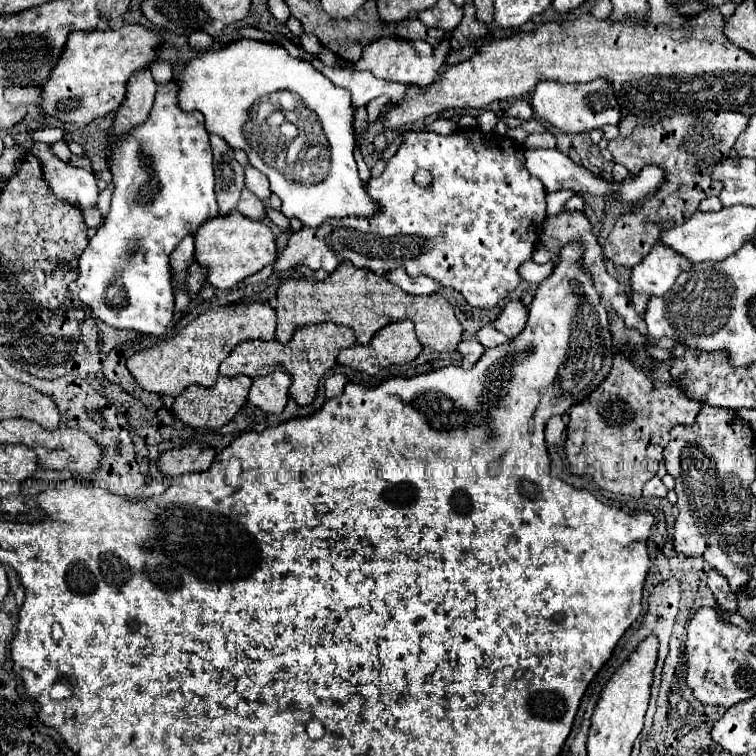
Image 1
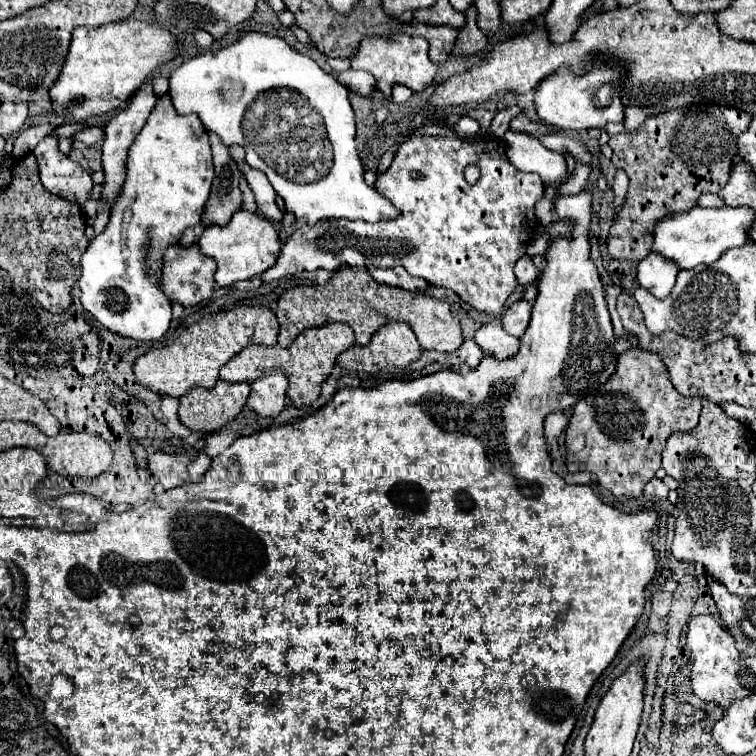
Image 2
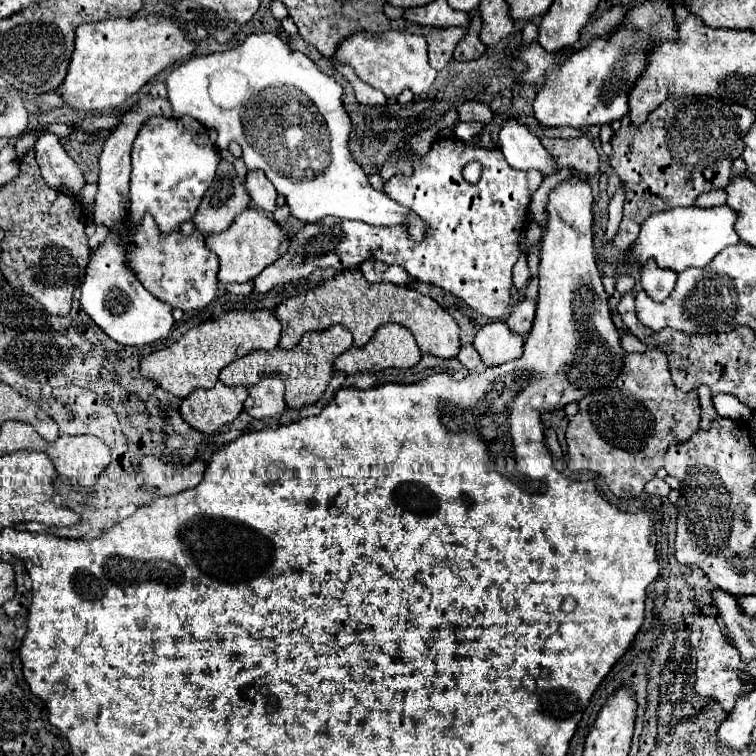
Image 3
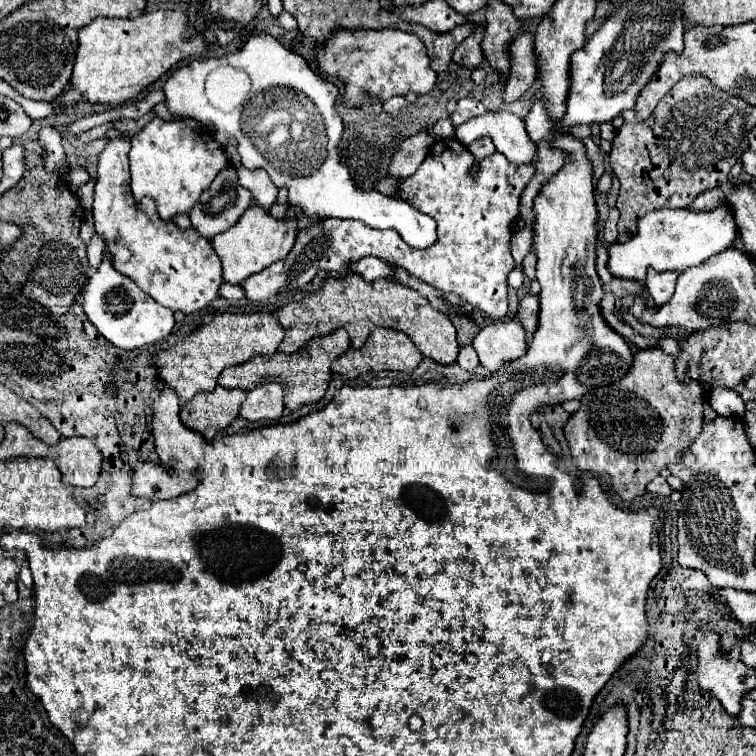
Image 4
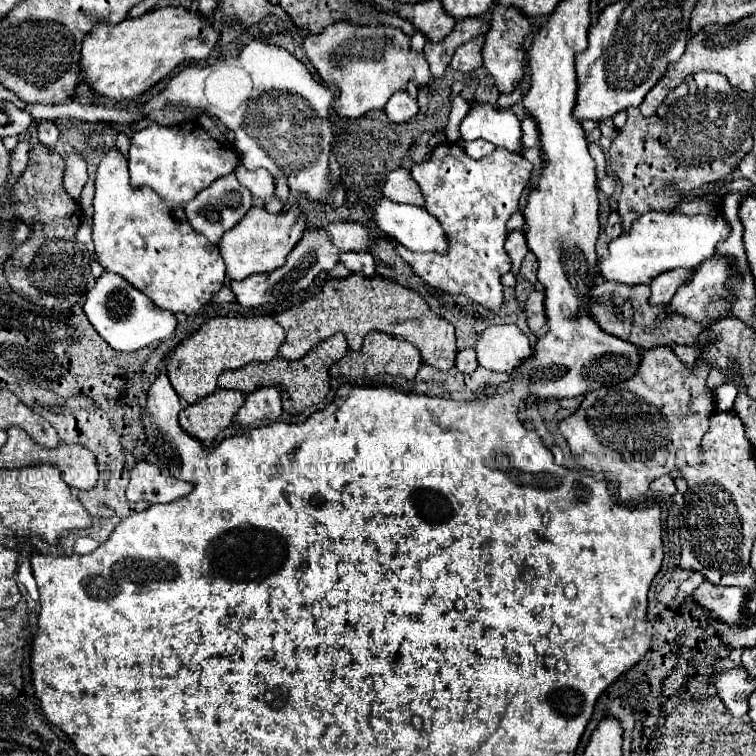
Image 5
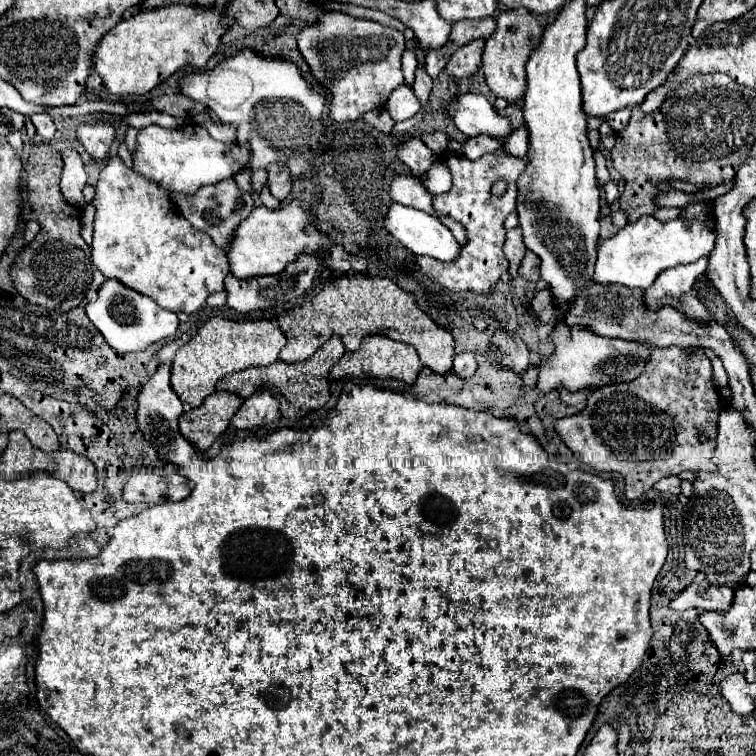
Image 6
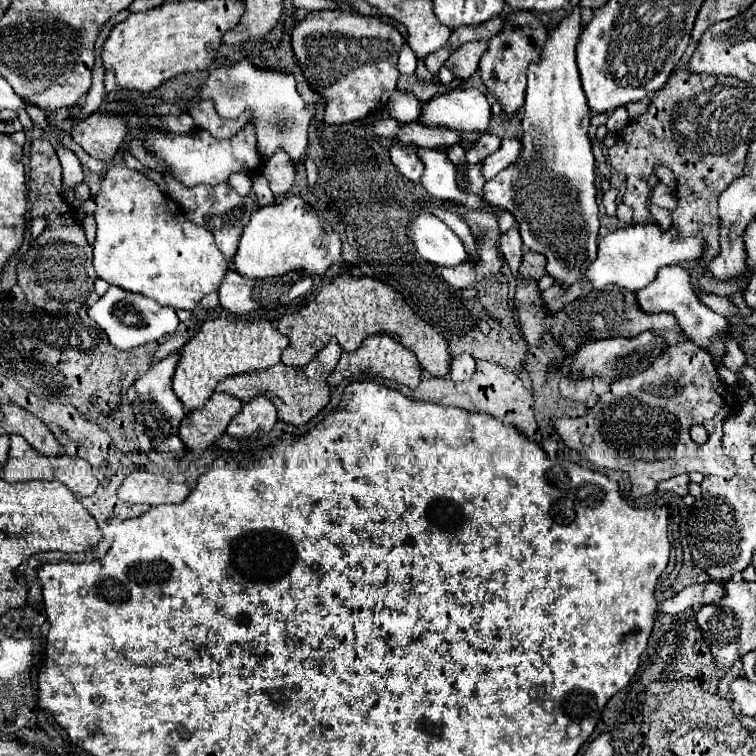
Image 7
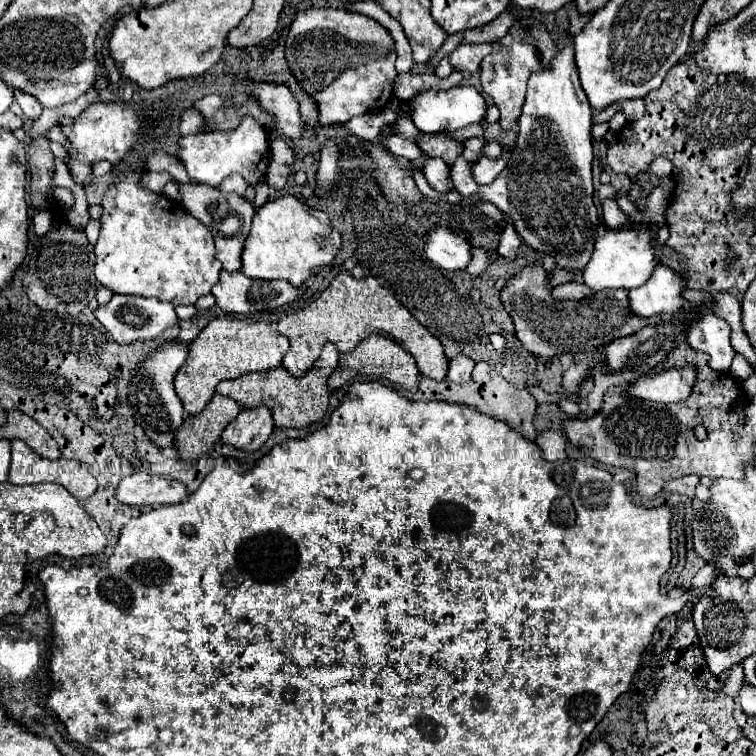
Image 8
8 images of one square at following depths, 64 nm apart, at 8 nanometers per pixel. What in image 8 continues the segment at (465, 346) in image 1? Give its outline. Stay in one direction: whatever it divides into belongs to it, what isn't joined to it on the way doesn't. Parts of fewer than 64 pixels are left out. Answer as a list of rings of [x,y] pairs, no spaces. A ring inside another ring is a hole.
[[[456,356],[450,360],[450,366],[448,366],[448,380],[452,382],[468,382],[470,374],[472,374],[472,368],[474,368],[474,362],[468,358],[468,356]]]

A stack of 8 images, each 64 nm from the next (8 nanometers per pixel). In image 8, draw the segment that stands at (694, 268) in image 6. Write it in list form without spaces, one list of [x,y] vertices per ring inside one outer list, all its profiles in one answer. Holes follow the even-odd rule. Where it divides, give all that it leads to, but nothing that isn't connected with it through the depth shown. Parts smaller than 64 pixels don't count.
[[[656,266],[656,270],[652,272],[652,278],[644,284],[638,286],[636,290],[630,290],[628,300],[630,300],[630,314],[638,316],[638,318],[652,318],[652,316],[678,316],[683,307],[684,298],[682,298],[682,290],[684,290],[684,280],[680,278],[680,274],[672,272],[668,266]],[[702,314],[694,320],[694,326],[688,328],[688,344],[694,350],[702,350],[710,356],[710,368],[718,372],[728,372],[734,350],[730,346],[730,326],[714,316],[714,314]]]

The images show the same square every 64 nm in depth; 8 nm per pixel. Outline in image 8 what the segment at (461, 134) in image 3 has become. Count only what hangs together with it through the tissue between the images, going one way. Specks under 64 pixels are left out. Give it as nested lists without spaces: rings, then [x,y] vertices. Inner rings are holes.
[[[454,86],[450,90],[424,90],[418,92],[414,98],[406,102],[398,102],[400,112],[408,112],[414,126],[418,126],[420,132],[434,134],[434,132],[454,132],[458,128],[470,126],[470,124],[480,124],[486,116],[486,102],[482,94],[476,88],[470,86]]]

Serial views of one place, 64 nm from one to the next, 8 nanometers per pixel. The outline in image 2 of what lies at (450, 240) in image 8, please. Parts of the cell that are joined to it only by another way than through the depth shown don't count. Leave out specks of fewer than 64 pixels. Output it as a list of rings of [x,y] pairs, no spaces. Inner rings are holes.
[[[250,32],[216,54],[198,54],[170,74],[168,94],[178,114],[196,114],[204,128],[216,132],[226,146],[242,146],[246,150],[246,164],[266,174],[276,194],[284,198],[286,210],[292,212],[298,222],[314,226],[324,218],[382,222],[400,216],[382,194],[364,182],[364,166],[354,142],[354,112],[346,86],[326,74],[310,56],[288,46],[282,38]]]

